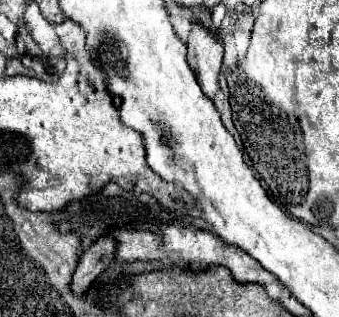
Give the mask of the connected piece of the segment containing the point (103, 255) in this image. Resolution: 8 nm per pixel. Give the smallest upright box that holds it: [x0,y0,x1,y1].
[72,236,116,292]

